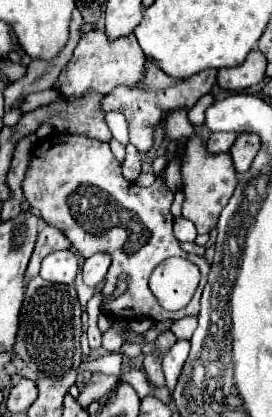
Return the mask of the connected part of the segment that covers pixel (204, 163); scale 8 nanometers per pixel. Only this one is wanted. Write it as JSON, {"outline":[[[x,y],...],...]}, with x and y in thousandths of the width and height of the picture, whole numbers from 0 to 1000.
{"outline":[[[640,266],[610,285],[610,329],[625,333],[684,333],[684,367],[669,386],[669,458],[676,458],[676,492],[669,520],[699,525],[728,559],[765,559],[794,535],[801,516],[853,472],[875,424],[853,396],[846,367],[772,367],[743,338],[743,329],[713,314],[713,300],[691,290],[684,266]]]}

